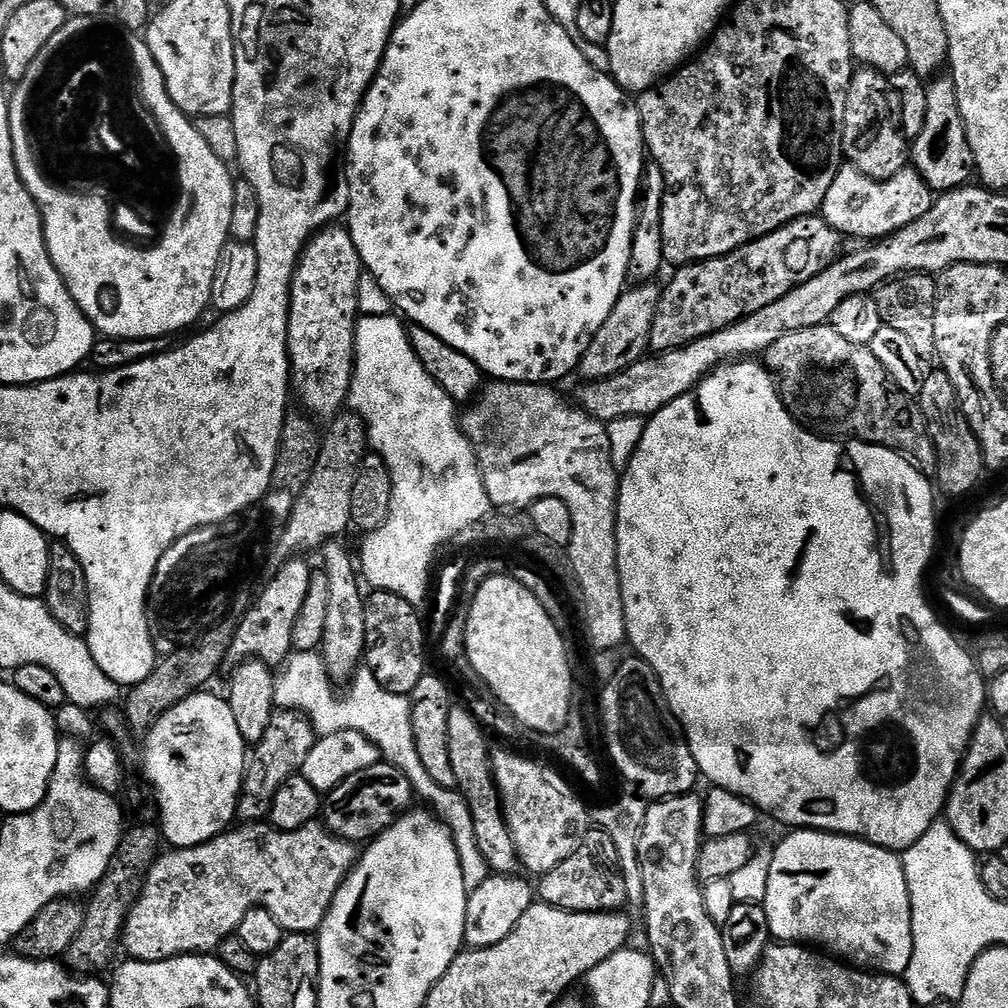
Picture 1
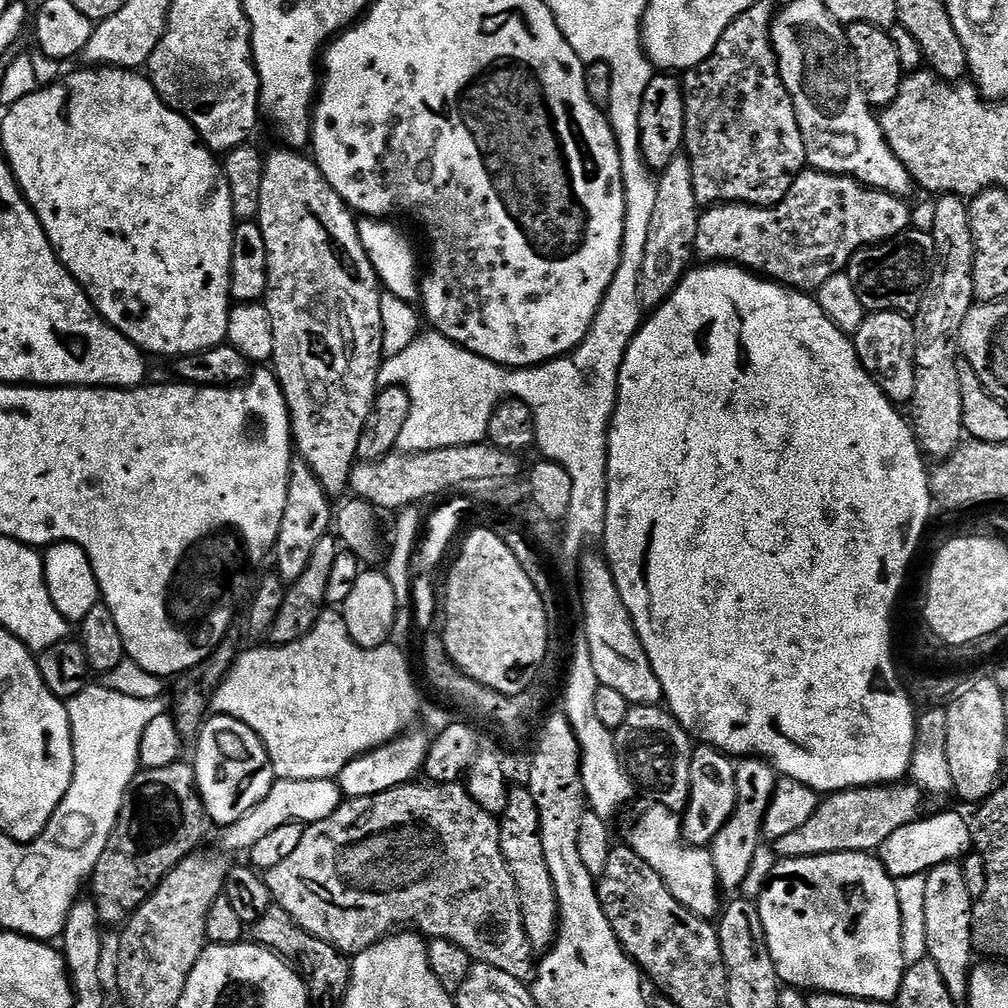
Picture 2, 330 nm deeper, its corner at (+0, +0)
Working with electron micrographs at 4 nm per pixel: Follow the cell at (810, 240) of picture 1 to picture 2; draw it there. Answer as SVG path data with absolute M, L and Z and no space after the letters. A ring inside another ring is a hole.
M805 170L790 186L786 198L782 202L773 204L770 208L761 208L759 204L713 204L705 207L700 214L698 222L698 234L694 238L694 252L697 257L701 256L704 262L723 262L734 264L742 268L747 268L749 272L756 273L761 278L767 278L777 284L782 284L786 288L794 288L798 292L805 294L815 294L820 291L821 286L834 274L845 271L848 263L852 260L852 255L860 248L869 248L871 244L883 244L886 240L895 240L902 233L909 231L912 223L912 208L907 199L895 196L889 192L883 192L877 188L869 188L867 184L861 184L853 176L835 176L829 172L817 172L815 170Z

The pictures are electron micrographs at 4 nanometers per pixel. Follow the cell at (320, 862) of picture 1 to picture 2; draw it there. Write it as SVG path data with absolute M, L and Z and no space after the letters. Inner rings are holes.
M420 783L399 784L396 788L379 792L373 796L345 799L340 808L334 810L334 814L330 814L330 818L317 824L307 825L302 834L302 842L298 842L294 854L290 854L290 858L285 858L283 862L278 862L278 866L267 869L266 879L273 901L282 910L286 910L286 914L290 914L294 918L294 922L298 922L298 926L302 926L310 934L322 938L328 944L336 947L339 952L345 954L365 952L370 946L383 940L384 937L393 935L394 930L411 926L425 938L449 940L462 946L462 950L466 950L466 954L472 957L473 961L489 964L498 970L506 970L506 974L510 974L510 978L518 978L525 982L531 981L534 976L534 964L531 964L534 953L526 938L514 874L510 874L508 863L502 854L500 826L497 817L491 816L489 812L484 812L482 806L478 806L474 802L474 798L463 783Z

